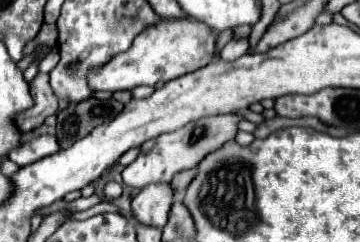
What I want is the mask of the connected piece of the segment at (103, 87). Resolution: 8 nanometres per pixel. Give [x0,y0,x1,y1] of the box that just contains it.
[88,19,214,91]

